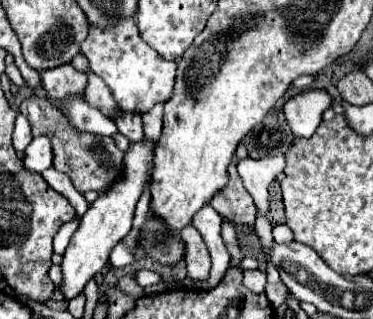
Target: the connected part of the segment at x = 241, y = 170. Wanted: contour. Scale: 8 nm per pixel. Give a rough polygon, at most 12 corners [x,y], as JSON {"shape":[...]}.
{"shape":[[284,154],[238,160],[238,174],[268,216],[268,188],[284,168]]}

